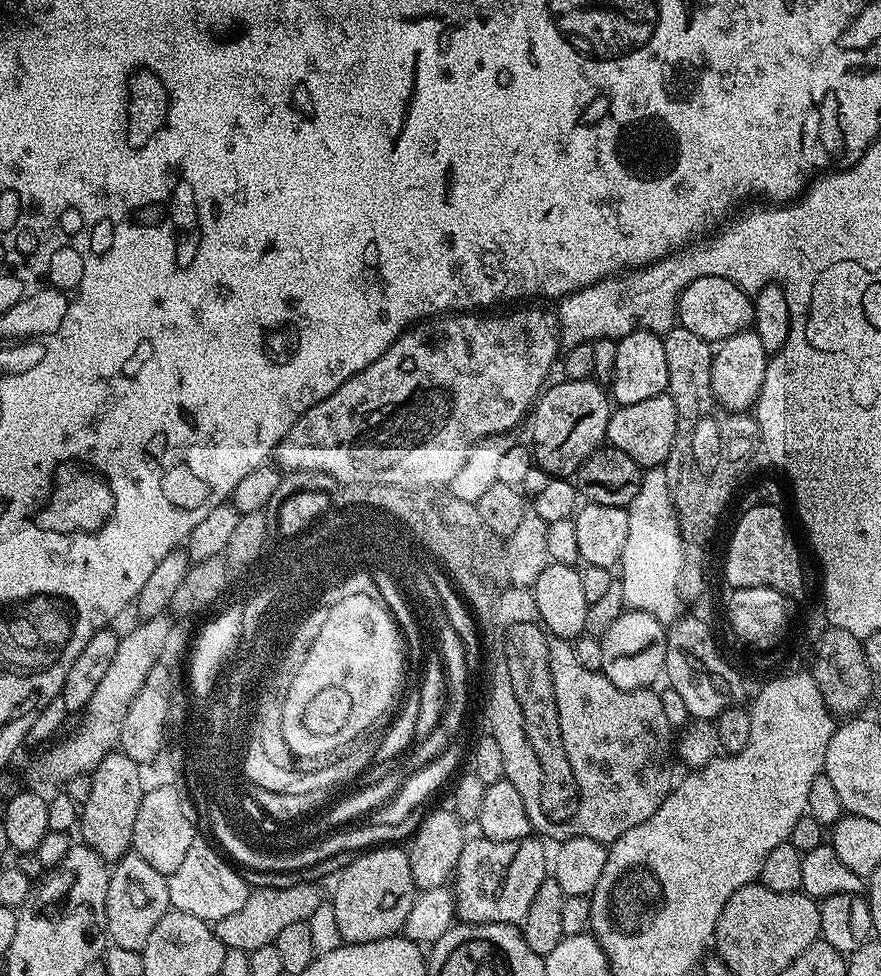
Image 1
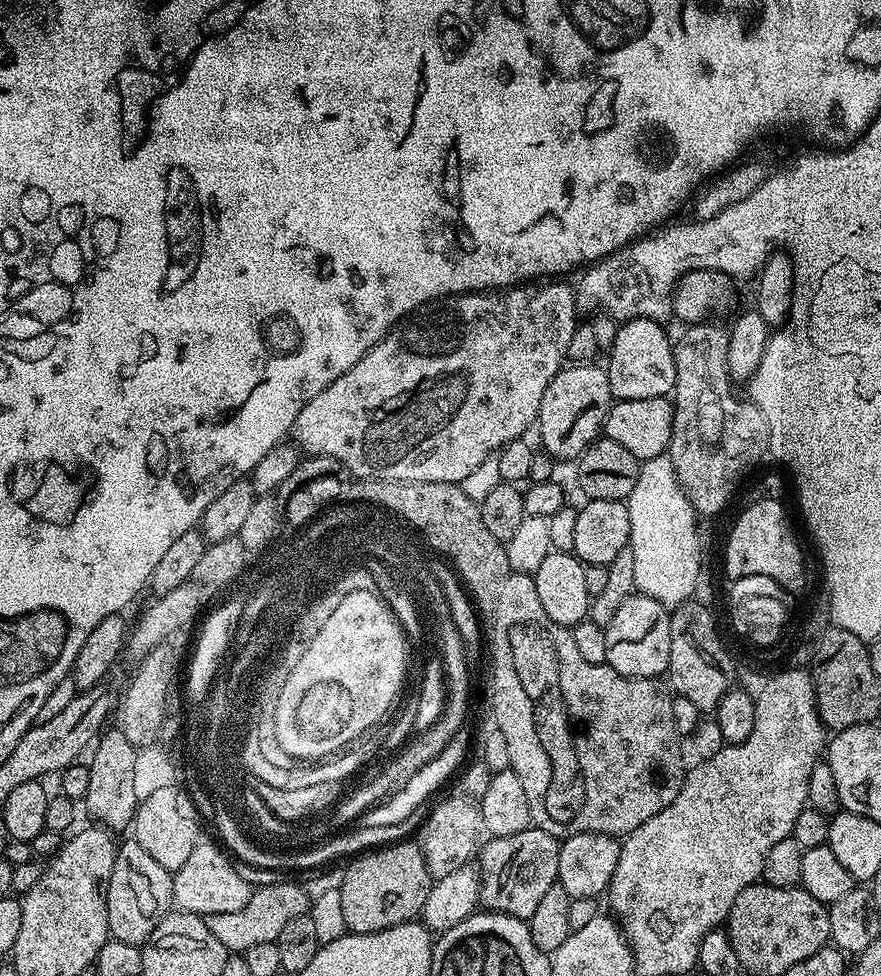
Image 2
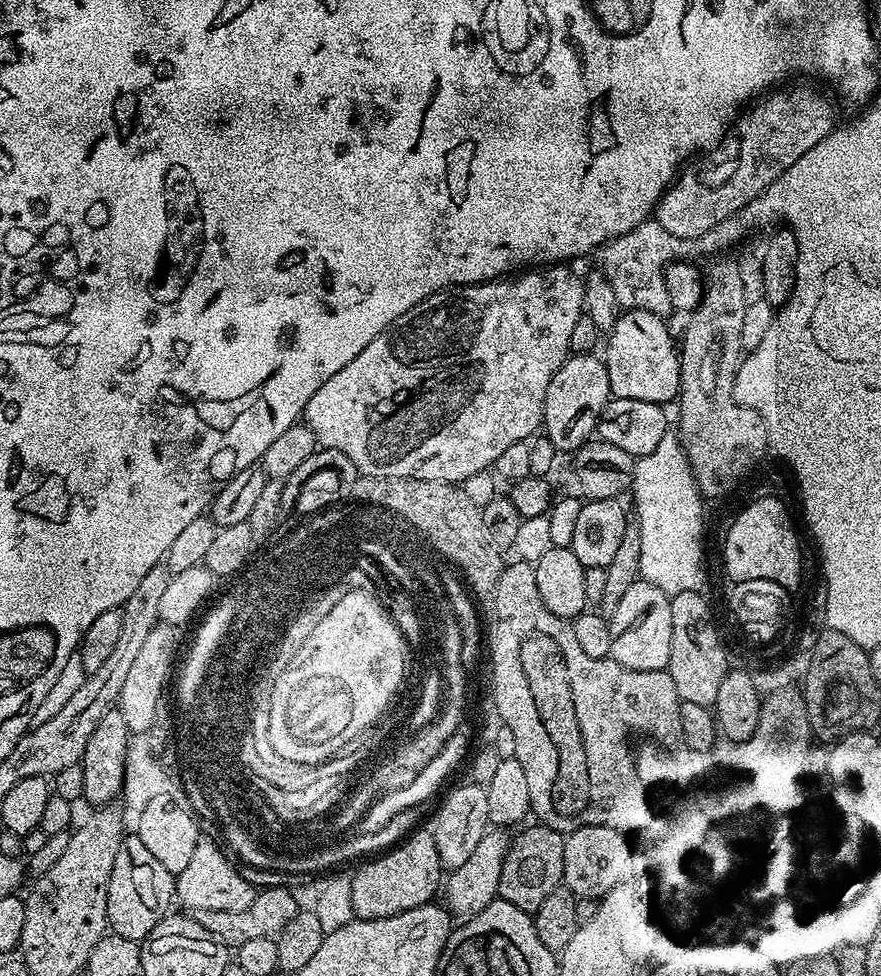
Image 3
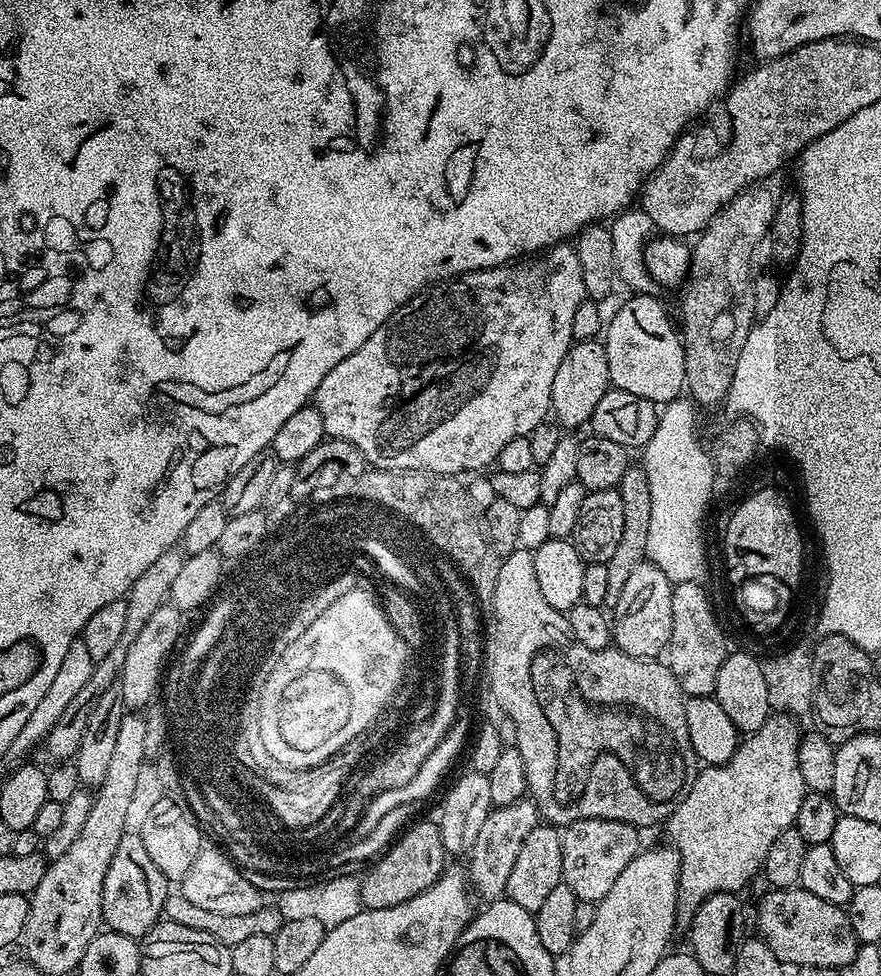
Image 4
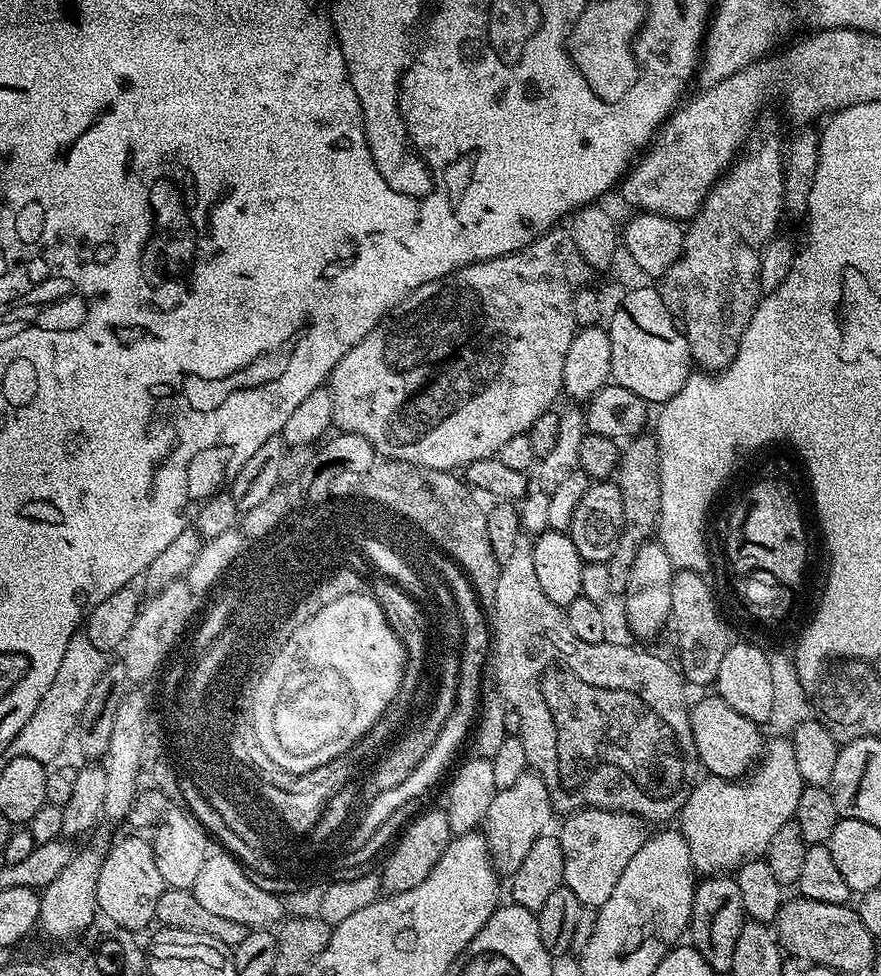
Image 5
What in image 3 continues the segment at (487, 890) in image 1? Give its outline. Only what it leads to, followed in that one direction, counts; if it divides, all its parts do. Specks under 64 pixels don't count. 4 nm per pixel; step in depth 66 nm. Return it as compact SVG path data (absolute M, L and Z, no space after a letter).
M539 822L533 828L525 827L524 838L518 842L518 850L511 854L510 868L502 868L500 875L499 899L518 906L524 912L535 914L538 906L542 906L542 898L550 894L550 890L561 887L564 878L564 836Z

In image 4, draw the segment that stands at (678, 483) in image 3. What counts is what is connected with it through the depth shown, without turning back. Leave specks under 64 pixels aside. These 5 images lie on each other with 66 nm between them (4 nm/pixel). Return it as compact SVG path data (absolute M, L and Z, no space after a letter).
M677 398L663 405L660 421L654 430L654 438L642 449L644 461L642 467L650 482L650 535L646 538L647 559L666 574L673 585L694 582L704 584L709 575L704 573L704 557L701 556L700 514L708 496L709 483L705 480L705 465L700 445L696 444L696 435L701 432L701 425L696 424L697 405L688 398Z

